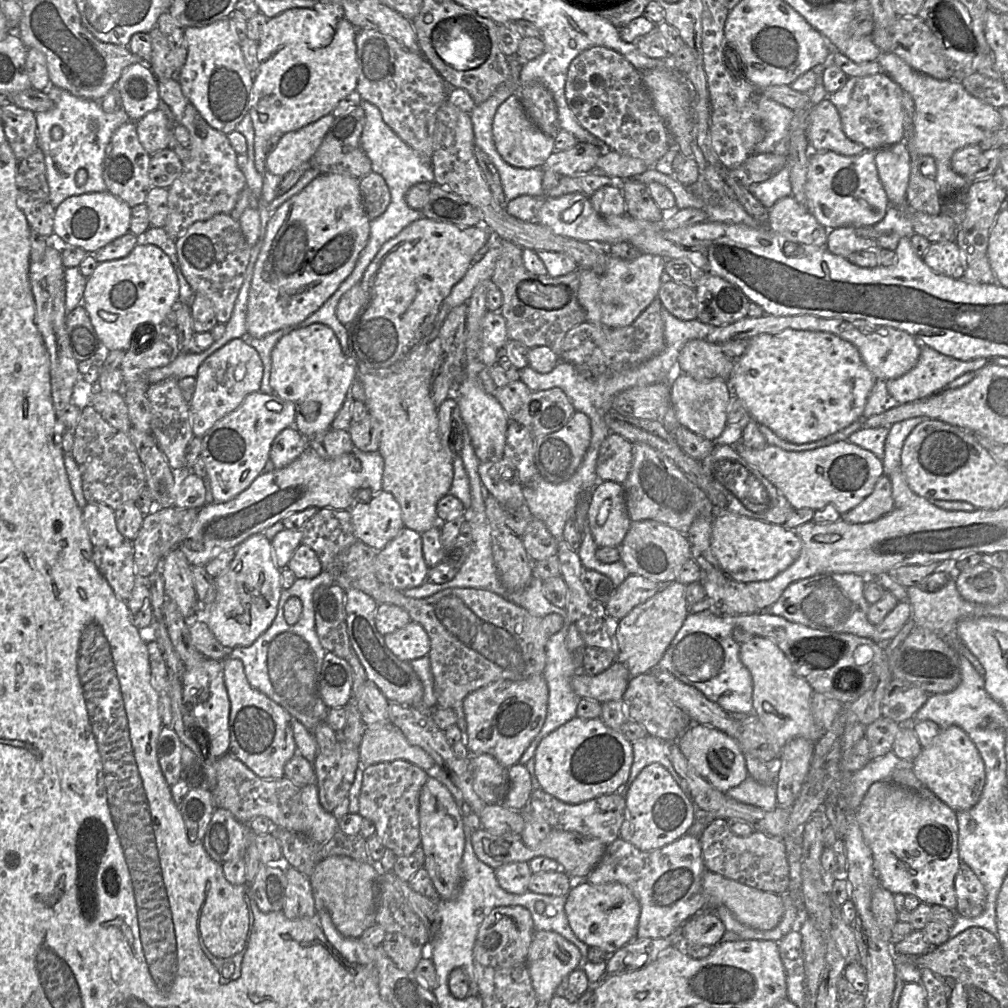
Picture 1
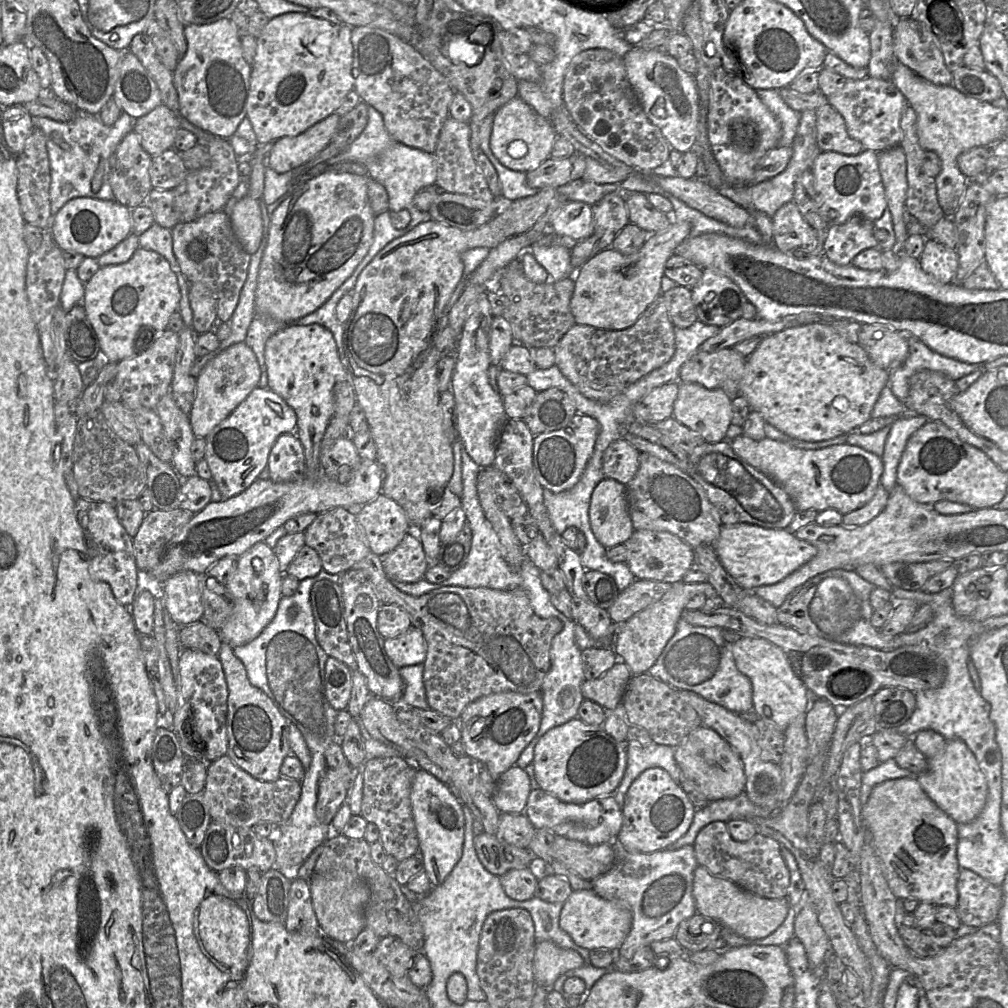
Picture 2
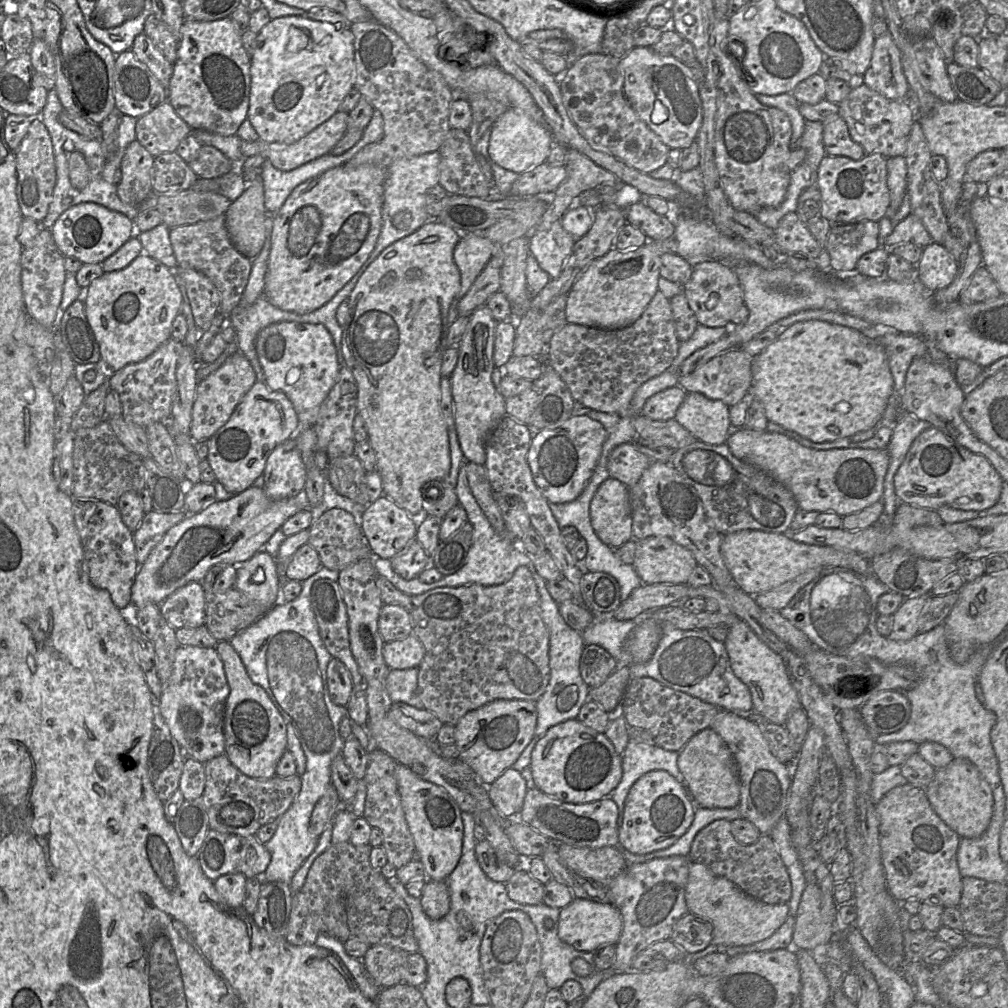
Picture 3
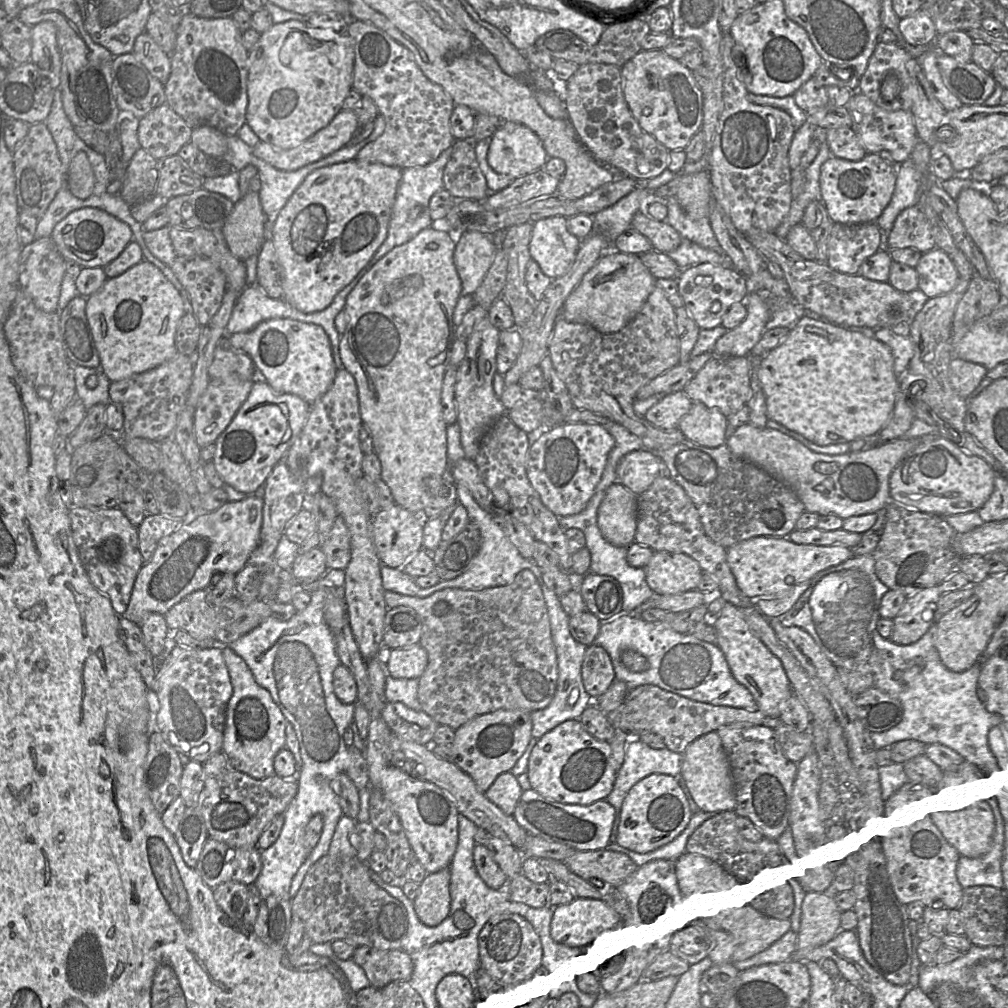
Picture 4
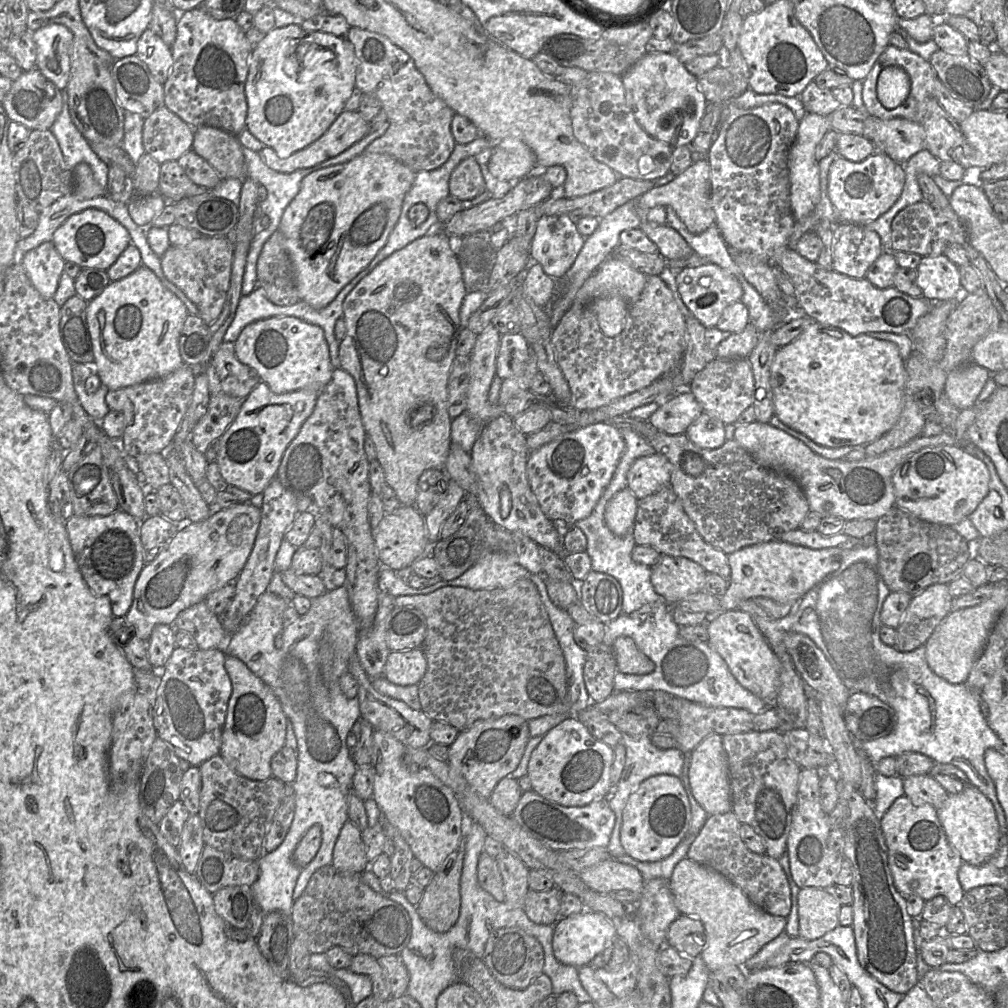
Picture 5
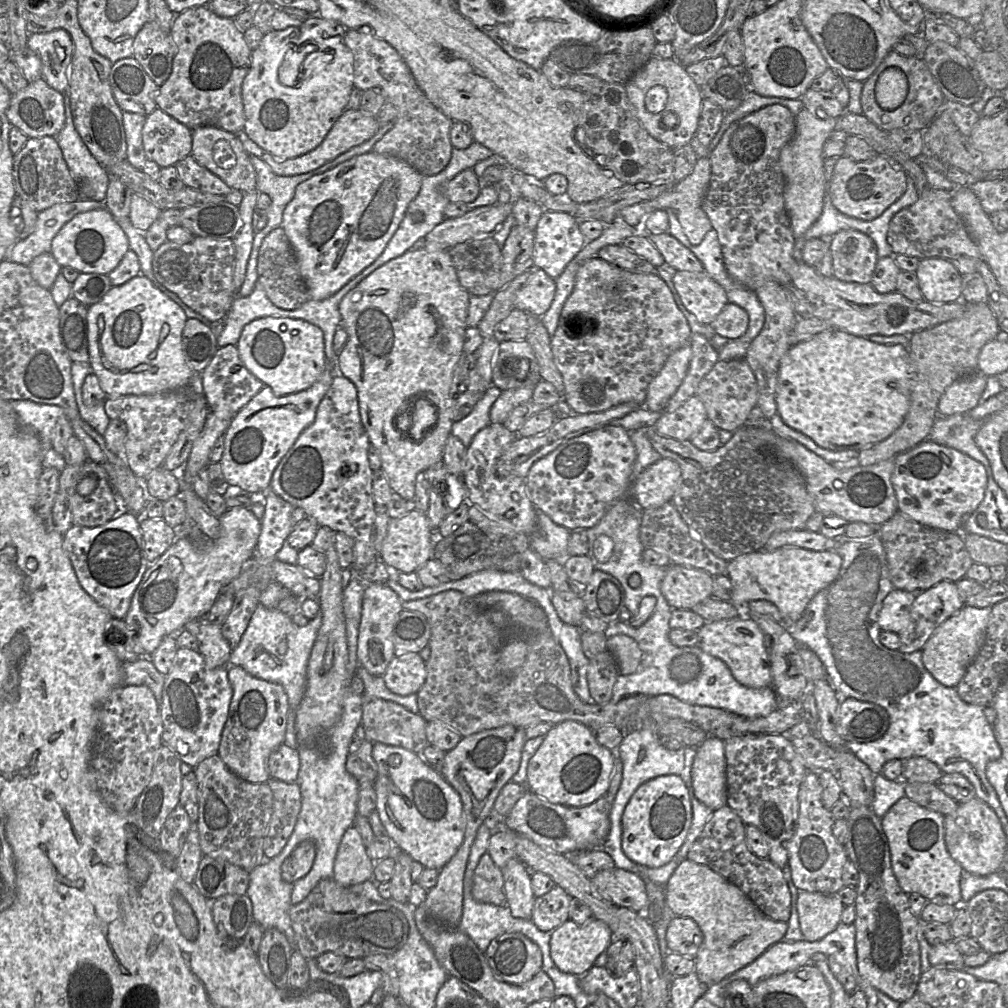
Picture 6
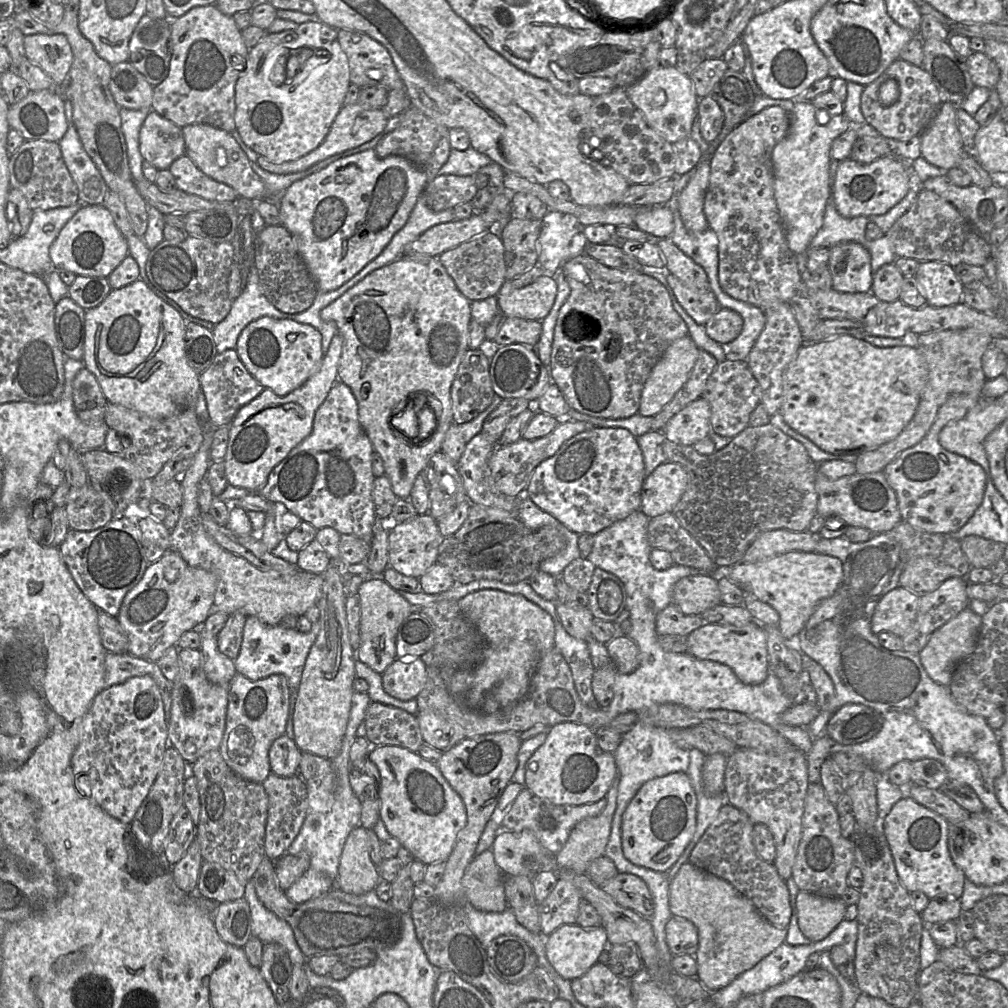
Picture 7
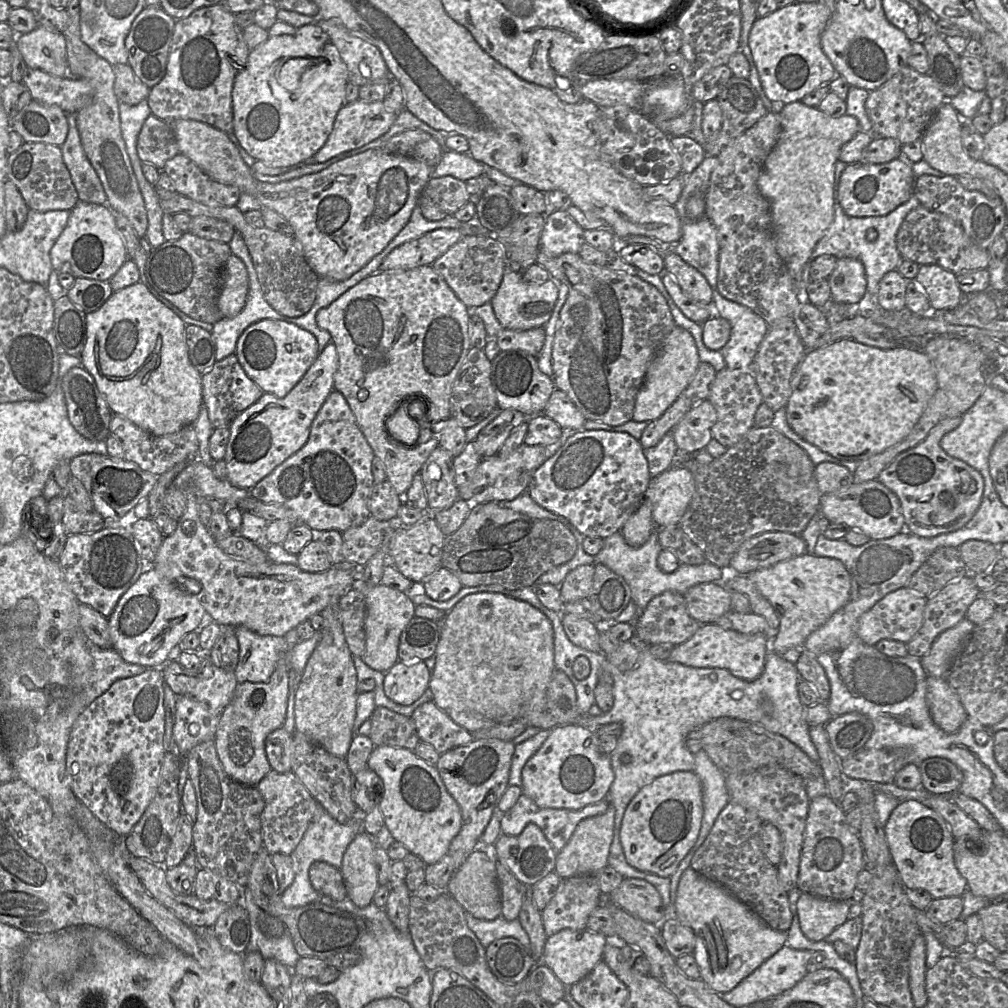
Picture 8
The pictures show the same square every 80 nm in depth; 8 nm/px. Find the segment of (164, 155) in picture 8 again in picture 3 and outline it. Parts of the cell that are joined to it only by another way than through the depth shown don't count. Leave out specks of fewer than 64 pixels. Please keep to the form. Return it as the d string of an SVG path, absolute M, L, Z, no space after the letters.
M168 101L155 107L136 121L135 132L139 143L154 157L168 152L175 152L180 142L193 129L180 118Z

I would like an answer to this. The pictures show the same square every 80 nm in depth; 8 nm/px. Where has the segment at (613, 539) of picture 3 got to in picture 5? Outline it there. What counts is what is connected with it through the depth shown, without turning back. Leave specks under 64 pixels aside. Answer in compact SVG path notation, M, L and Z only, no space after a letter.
M628 487L609 500L605 509L605 523L613 534L625 536L633 533L638 500Z

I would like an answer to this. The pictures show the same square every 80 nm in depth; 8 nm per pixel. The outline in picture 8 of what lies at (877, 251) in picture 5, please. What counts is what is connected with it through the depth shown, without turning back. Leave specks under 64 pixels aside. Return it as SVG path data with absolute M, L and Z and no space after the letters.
M838 259L828 280L832 299L837 303L858 304L866 296L865 267L859 259Z

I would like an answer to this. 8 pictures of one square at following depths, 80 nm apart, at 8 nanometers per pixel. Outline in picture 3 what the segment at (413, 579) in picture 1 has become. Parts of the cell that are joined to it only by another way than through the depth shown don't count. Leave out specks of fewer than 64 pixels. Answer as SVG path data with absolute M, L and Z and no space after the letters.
M415 539L393 557L390 562L395 573L405 580L411 580L417 578L431 565L431 556Z

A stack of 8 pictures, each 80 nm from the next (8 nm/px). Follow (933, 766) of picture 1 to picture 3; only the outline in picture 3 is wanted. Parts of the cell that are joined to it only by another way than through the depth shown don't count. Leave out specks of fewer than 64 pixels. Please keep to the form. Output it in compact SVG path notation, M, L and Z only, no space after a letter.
M954 757L947 766L935 771L933 780L924 792L935 813L961 838L977 838L989 826L994 805L992 791L970 760Z

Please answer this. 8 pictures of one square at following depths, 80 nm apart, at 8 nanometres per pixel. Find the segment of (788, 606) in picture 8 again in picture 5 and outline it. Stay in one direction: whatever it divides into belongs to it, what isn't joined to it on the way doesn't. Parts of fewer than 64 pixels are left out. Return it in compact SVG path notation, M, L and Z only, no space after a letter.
M779 540L769 541L746 546L728 555L728 564L731 569L729 587L720 598L721 611L738 609L744 600L765 597L781 604L795 604L815 585L828 575L839 569L842 563L841 547L811 549Z

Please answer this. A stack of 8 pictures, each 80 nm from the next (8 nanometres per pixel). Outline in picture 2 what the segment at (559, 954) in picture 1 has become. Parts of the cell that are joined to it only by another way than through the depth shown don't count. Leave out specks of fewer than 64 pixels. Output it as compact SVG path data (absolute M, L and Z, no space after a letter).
M552 941L539 942L533 959L535 988L539 985L551 989L561 975L584 964L582 956L575 950L559 947Z

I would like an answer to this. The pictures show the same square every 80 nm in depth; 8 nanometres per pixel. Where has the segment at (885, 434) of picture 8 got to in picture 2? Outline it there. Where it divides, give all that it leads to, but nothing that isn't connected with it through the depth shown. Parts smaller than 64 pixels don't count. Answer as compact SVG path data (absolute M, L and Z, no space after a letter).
M816 322L806 325L786 328L775 334L763 337L755 351L746 359L745 371L740 383L740 393L752 410L761 414L765 422L771 424L783 433L808 442L829 440L841 435L848 435L871 419L872 410L884 387L889 386L890 372L877 366L866 351L856 343L840 335L833 327L826 323Z

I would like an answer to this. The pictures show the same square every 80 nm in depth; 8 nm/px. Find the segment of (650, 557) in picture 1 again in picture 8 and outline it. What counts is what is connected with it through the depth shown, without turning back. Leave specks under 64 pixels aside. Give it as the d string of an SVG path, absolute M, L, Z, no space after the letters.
M700 583L685 594L689 615L701 624L712 624L732 610L731 595L718 583Z

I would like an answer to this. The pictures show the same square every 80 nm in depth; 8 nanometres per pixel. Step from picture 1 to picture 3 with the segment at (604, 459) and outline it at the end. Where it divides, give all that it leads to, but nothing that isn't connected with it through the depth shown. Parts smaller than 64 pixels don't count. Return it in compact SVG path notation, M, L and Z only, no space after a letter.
M622 443L610 453L607 469L611 478L615 478L631 488L639 481L651 462L652 460L634 443Z

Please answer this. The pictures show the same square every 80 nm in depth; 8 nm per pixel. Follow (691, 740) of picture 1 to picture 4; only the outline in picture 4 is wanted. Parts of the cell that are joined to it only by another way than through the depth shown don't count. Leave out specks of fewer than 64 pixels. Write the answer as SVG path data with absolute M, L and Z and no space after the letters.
M717 732L706 733L687 746L682 753L681 775L700 810L713 814L735 811L734 782L722 740Z

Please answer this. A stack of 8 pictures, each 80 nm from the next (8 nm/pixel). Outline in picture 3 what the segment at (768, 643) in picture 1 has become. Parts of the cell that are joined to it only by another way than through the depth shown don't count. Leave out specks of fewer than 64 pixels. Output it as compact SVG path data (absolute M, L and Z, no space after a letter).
M743 620L728 628L724 641L734 674L751 692L754 709L762 719L773 724L785 725L790 714L801 707L782 657L767 646Z

